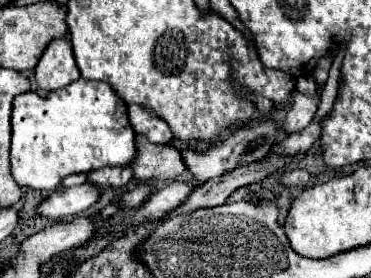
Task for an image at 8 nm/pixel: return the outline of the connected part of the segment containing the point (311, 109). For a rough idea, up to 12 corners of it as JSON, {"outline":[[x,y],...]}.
{"outline":[[296,91],[284,129],[296,133],[310,125],[320,105],[318,97]]}

